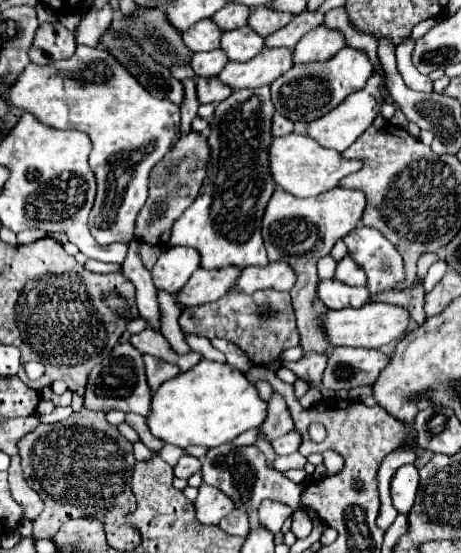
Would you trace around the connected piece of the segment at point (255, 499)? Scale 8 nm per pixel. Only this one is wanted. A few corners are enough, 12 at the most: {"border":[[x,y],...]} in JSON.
{"border":[[254,445],[208,449],[202,481],[244,513],[300,509],[302,487]]}

